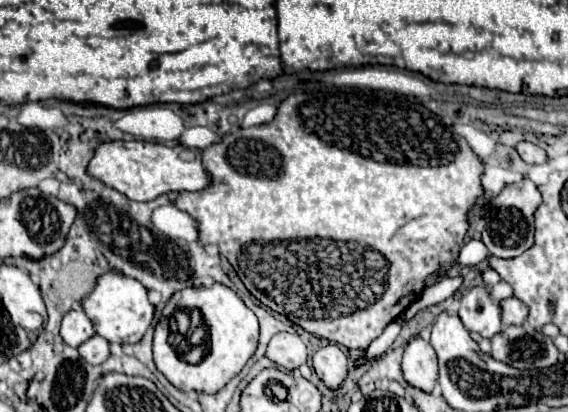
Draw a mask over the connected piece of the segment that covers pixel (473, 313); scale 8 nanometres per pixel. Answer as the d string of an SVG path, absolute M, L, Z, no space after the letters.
M472 287L460 299L458 315L468 331L476 331L484 339L500 333L500 307L490 299L486 287Z

